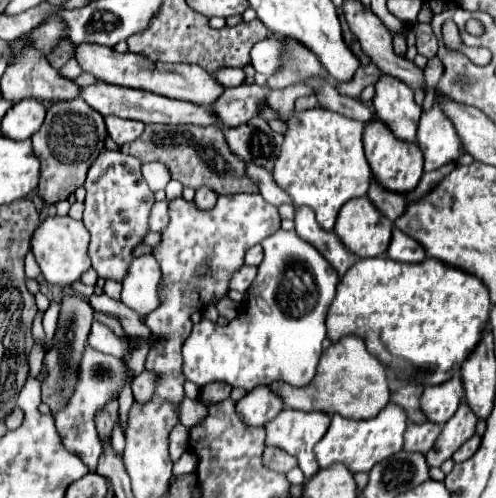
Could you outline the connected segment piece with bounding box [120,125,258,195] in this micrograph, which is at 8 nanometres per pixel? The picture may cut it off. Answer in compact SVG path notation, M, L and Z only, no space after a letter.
M146 125L140 139L120 147L124 153L138 157L142 163L160 161L164 163L172 179L180 181L184 187L200 189L212 187L216 195L232 195L232 193L258 193L252 181L246 179L246 165L240 157L228 151L228 143L224 143L224 133L218 125L196 127L196 125Z

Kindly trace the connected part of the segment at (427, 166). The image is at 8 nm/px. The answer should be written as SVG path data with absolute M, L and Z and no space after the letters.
M438 105L422 113L416 139L418 139L416 141L418 147L424 153L424 171L434 171L450 161L456 161L464 153L456 129L444 117Z

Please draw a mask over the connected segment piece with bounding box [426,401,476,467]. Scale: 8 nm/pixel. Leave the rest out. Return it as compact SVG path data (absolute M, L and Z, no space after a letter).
M462 401L454 417L442 425L442 433L438 435L432 451L426 453L428 465L440 467L446 459L454 455L454 451L460 449L464 441L468 441L474 435L474 429L476 429L476 415L470 411L466 401Z

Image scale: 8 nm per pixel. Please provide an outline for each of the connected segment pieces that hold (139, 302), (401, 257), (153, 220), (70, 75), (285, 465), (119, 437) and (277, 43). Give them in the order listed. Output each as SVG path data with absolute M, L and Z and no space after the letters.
M152 255L132 261L122 283L122 303L140 317L160 307L160 265Z
M394 229L392 231L392 241L390 241L388 251L386 251L386 257L392 259L392 261L418 263L426 255L424 255L424 249L412 237L408 237L406 233L402 233L400 229Z
M156 201L152 207L150 215L150 227L152 231L162 231L168 225L168 203L166 201Z
M70 59L70 61L60 69L60 75L64 75L66 79L76 79L78 75L82 75L82 67L76 65L76 59Z
M266 447L264 463L278 473L288 473L298 465L296 459L292 459L292 455L288 455L286 451L280 451L280 447Z
M120 421L116 423L116 429L112 432L111 444L117 454L122 457L125 448L125 437L123 432L120 431Z
M266 37L262 41L258 41L252 51L250 51L250 65L262 73L262 75L272 75L278 67L278 57L282 51L282 41L276 37Z

